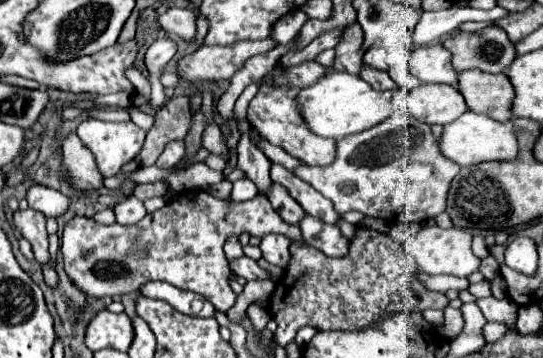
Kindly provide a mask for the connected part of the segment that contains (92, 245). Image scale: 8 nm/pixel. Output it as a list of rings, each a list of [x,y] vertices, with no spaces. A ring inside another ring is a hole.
[[[185,191],[175,195],[155,213],[147,213],[135,225],[99,225],[89,217],[73,217],[61,237],[61,253],[65,259],[65,271],[73,279],[73,283],[93,297],[113,297],[139,291],[147,281],[165,281],[179,289],[187,289],[209,299],[215,309],[226,312],[235,305],[235,293],[229,287],[229,263],[223,253],[223,245],[229,237],[239,237],[249,233],[251,237],[265,237],[269,233],[281,233],[291,243],[303,243],[301,229],[293,225],[285,225],[277,213],[273,213],[271,203],[265,197],[253,197],[249,201],[223,201],[213,197],[209,191]]]

